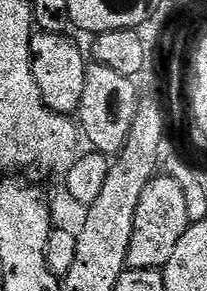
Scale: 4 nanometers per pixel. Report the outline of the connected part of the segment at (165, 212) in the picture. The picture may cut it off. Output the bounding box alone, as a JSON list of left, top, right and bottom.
[127,175,191,270]

